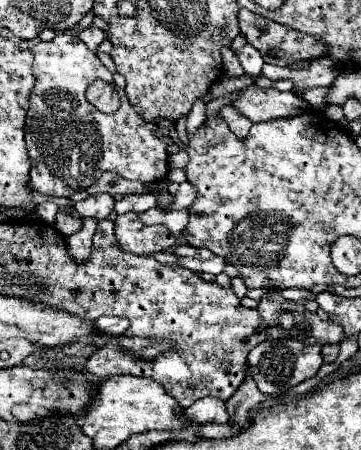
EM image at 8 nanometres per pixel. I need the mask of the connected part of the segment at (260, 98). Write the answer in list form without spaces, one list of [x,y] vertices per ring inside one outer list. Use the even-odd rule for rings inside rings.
[[[258,85],[240,91],[240,97],[232,103],[242,115],[250,121],[270,121],[278,117],[294,117],[304,111],[312,111],[314,107],[306,103],[302,97],[294,95],[292,91],[282,93],[278,89],[262,89]]]

